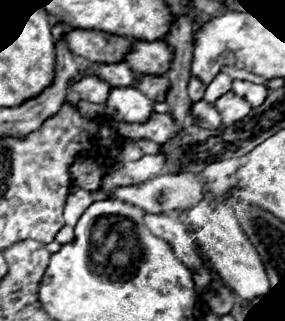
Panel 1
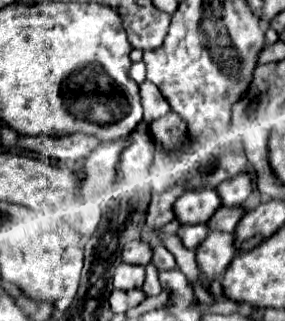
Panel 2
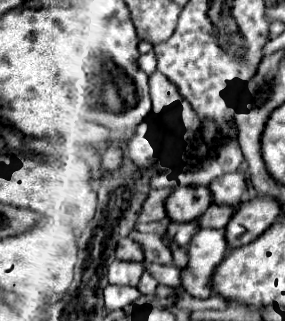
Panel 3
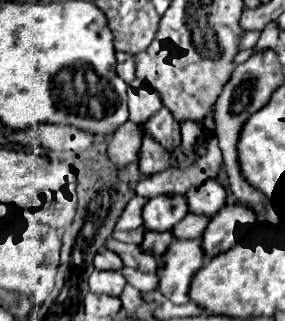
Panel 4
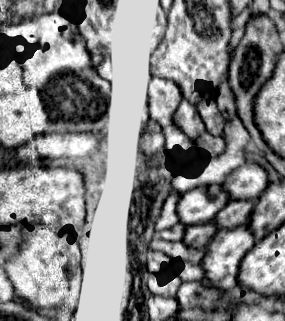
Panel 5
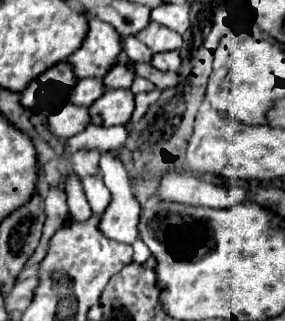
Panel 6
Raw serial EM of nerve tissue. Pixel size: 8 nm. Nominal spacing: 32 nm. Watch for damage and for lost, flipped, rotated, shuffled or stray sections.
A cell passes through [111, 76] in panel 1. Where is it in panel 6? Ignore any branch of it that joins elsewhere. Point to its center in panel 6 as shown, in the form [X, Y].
[88, 89]

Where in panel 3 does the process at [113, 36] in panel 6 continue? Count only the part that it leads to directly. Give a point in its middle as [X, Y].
[207, 248]

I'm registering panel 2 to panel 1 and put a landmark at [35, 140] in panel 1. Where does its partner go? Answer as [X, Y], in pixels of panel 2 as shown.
[226, 117]

